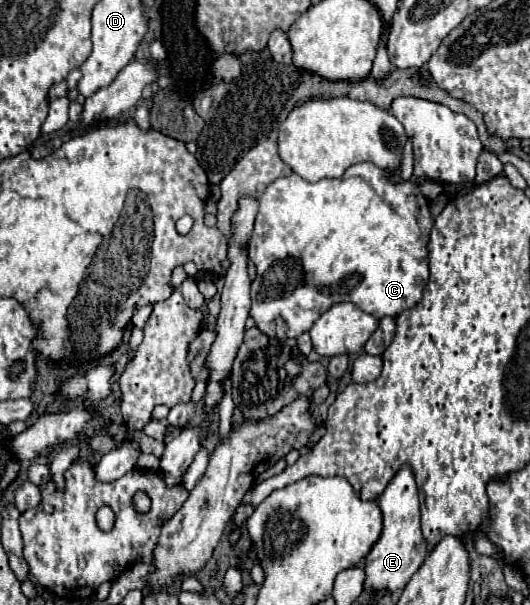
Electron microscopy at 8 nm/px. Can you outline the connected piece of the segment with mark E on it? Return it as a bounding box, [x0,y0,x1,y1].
[364,465,430,589]

